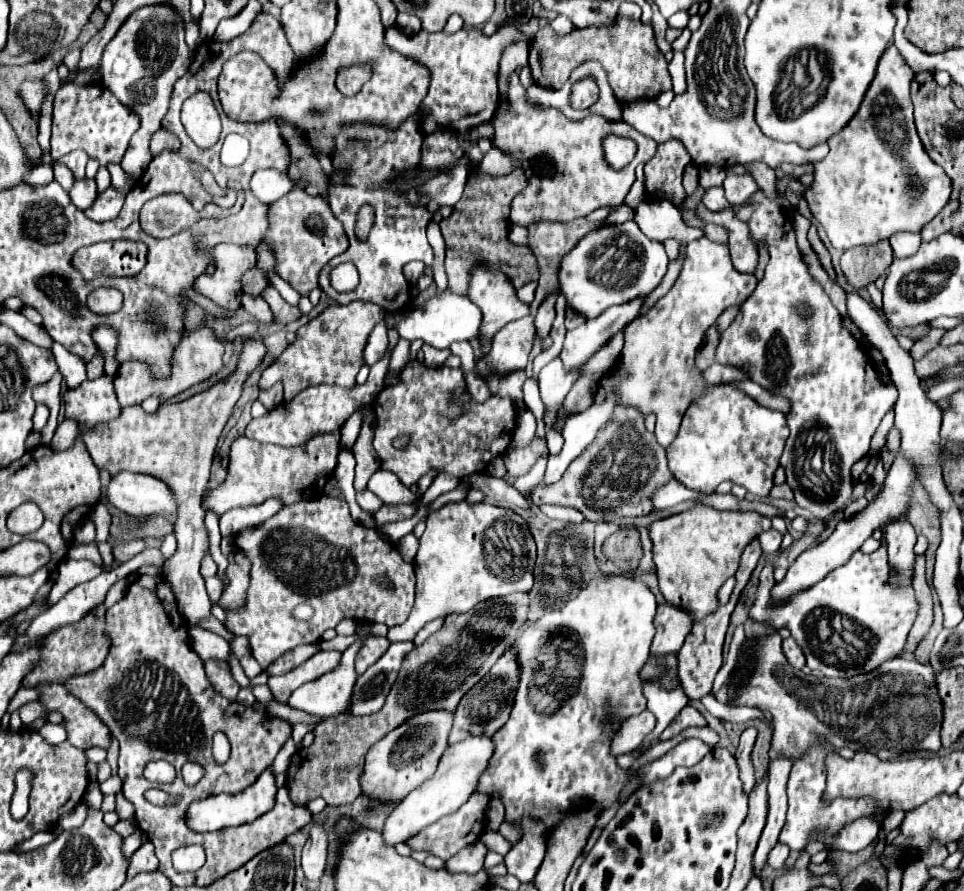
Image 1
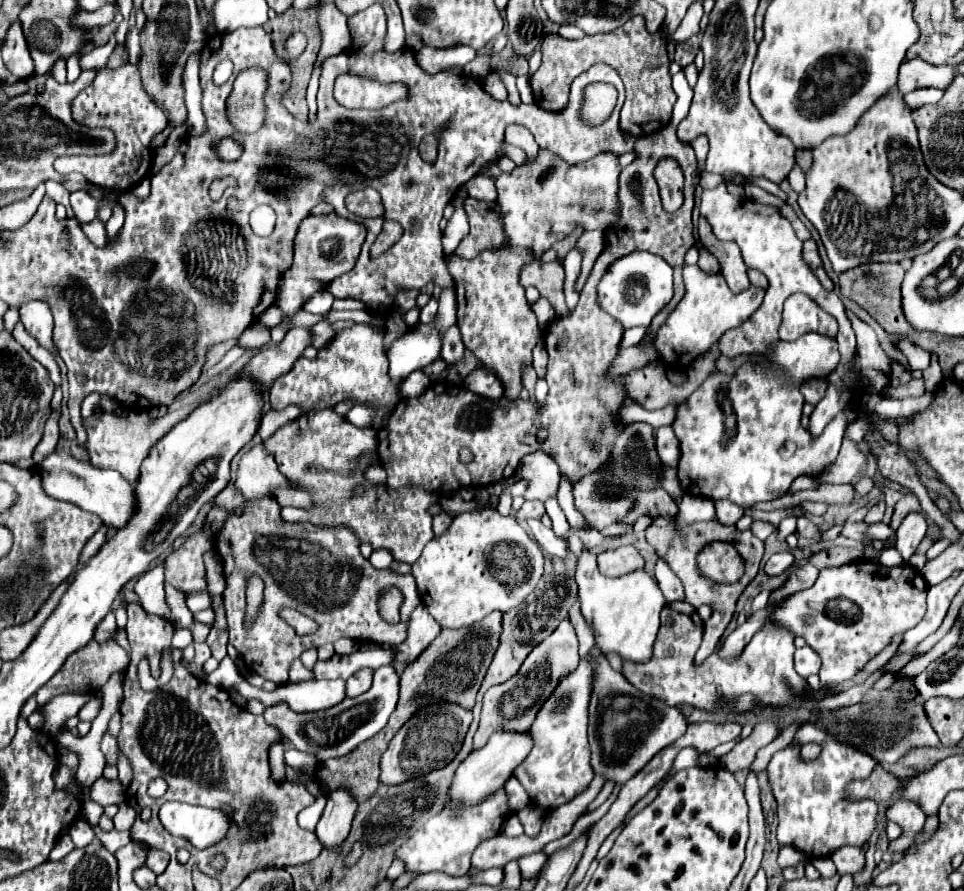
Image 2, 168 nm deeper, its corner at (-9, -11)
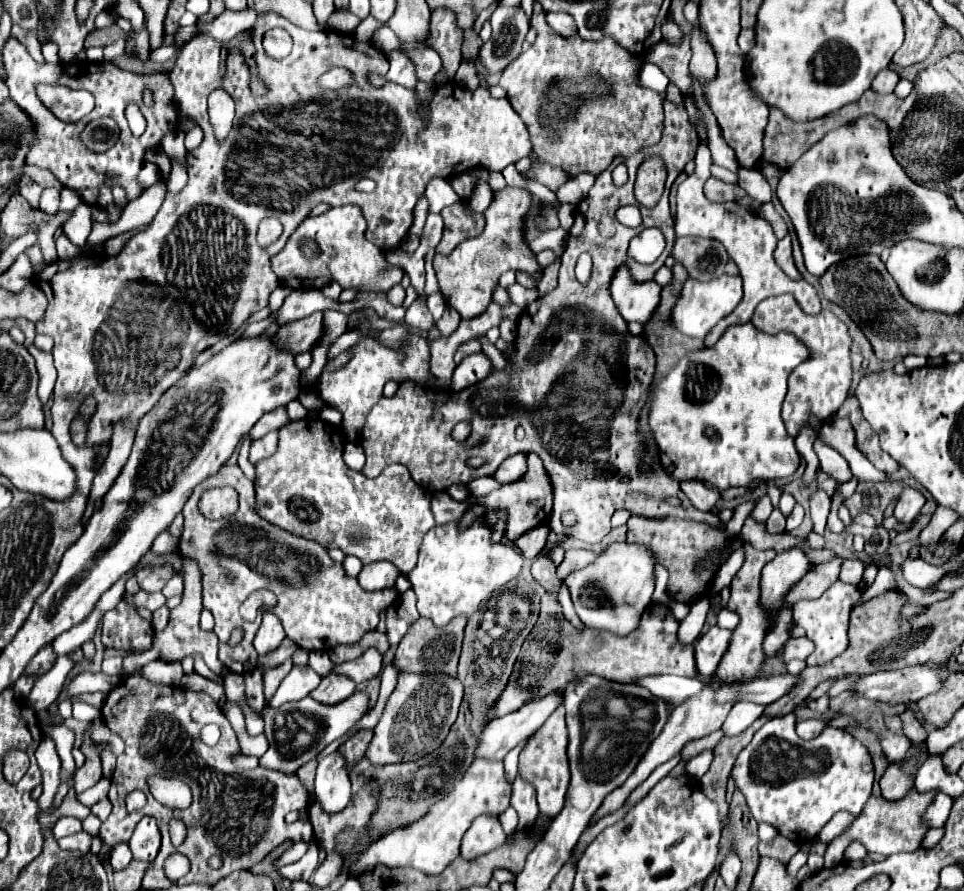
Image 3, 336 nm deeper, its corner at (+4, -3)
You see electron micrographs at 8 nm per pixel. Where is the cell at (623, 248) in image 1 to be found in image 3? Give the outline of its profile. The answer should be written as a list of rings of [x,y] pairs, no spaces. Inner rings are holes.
[[[619,269],[611,283],[611,295],[615,301],[615,307],[623,315],[625,321],[637,321],[647,323],[661,301],[661,285],[655,281],[635,283],[627,269]]]

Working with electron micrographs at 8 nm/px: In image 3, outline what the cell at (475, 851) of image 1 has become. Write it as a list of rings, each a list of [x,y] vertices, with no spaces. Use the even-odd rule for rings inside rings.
[[[479,815],[471,827],[467,829],[463,843],[461,843],[461,855],[467,859],[475,859],[479,855],[485,855],[507,839],[505,831],[501,829],[501,823],[497,815]]]

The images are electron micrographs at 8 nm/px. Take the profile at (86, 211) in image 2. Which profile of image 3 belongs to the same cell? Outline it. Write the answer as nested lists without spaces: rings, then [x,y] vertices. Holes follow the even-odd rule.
[[[43,189],[37,209],[47,215],[53,215],[57,211],[57,207],[59,207],[59,191],[57,189]]]

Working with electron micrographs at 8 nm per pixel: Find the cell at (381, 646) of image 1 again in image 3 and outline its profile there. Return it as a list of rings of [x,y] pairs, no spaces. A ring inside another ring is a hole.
[[[329,675],[319,683],[317,689],[313,689],[309,697],[313,697],[317,703],[323,703],[323,705],[337,705],[347,697],[351,697],[353,689],[355,689],[355,683],[349,677]]]

